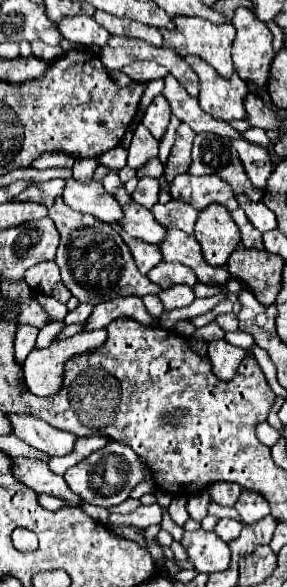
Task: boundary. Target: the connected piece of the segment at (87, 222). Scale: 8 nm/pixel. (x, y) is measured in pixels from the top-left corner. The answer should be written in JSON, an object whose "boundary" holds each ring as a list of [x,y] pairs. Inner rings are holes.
{"boundary":[[[56,197],[56,203],[48,209],[48,217],[56,223],[56,229],[60,233],[56,265],[60,267],[62,283],[80,303],[98,305],[116,297],[144,297],[150,293],[160,293],[160,287],[138,271],[126,243],[112,229],[112,225],[98,221],[96,217],[72,211],[62,197]]]}

